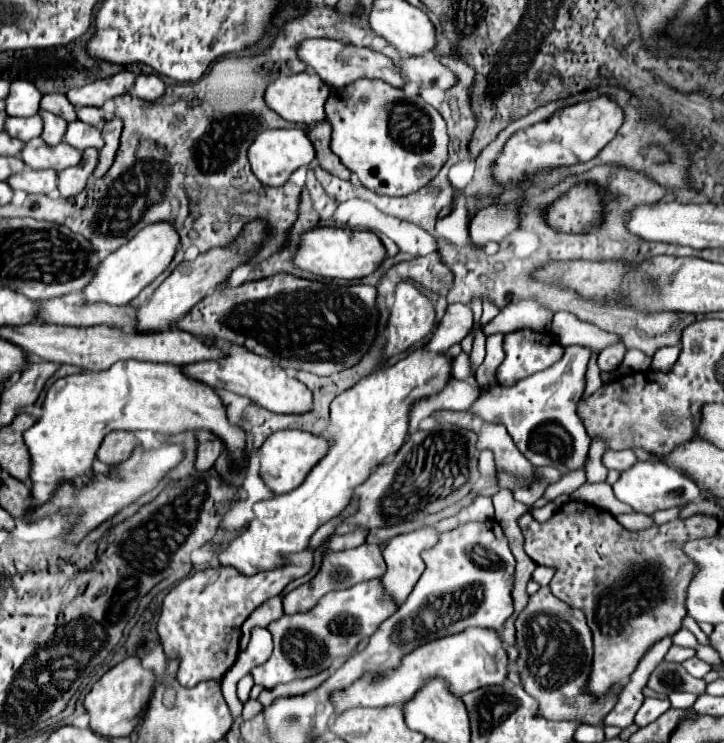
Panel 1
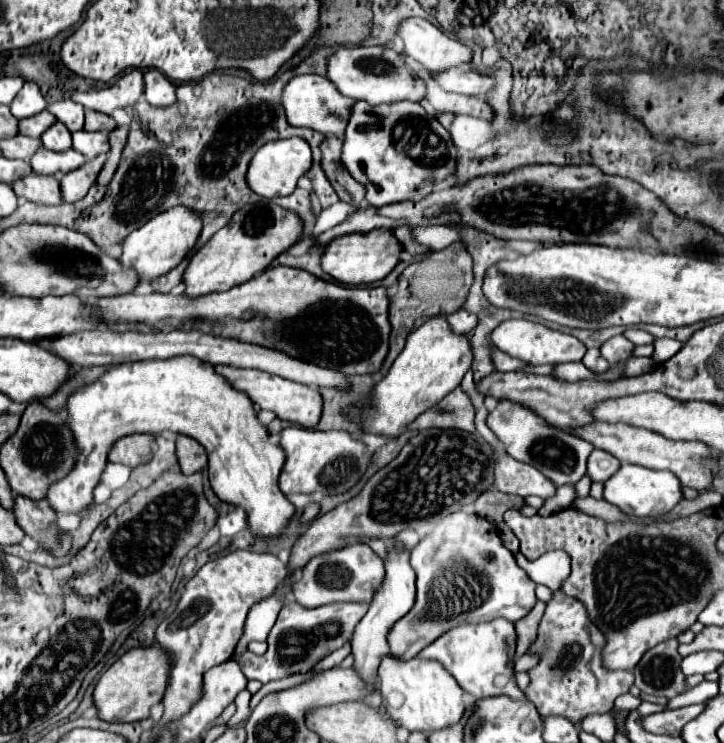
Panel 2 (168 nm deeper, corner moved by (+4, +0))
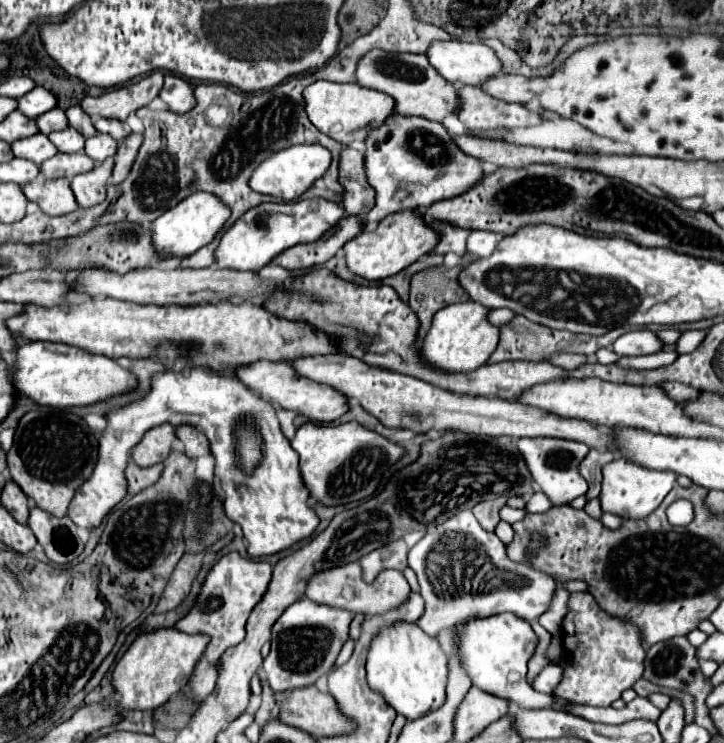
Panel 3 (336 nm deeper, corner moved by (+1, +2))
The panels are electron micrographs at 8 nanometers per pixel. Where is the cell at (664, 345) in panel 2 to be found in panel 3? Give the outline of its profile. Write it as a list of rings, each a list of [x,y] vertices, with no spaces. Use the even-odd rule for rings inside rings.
[[[687,331],[687,333],[683,333],[683,335],[679,337],[679,341],[675,343],[675,351],[677,351],[679,355],[691,353],[691,351],[703,341],[703,337],[705,337],[705,331]]]

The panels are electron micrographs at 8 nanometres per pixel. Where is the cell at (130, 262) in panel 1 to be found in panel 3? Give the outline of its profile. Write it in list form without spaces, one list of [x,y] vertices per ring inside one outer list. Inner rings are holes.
[[[205,191],[189,195],[187,199],[183,199],[181,203],[177,203],[175,207],[171,207],[169,211],[165,211],[161,217],[157,217],[153,221],[151,243],[153,243],[157,257],[183,259],[183,257],[193,255],[197,249],[201,249],[203,245],[213,241],[213,237],[223,227],[223,223],[227,221],[229,215],[231,215],[231,211],[227,209],[227,205],[223,205],[215,195],[205,193]]]

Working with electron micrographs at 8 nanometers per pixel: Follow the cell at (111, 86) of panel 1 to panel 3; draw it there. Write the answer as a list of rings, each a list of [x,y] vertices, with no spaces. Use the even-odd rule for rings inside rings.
[[[153,71],[151,75],[143,77],[137,83],[129,83],[129,87],[111,89],[99,97],[85,97],[81,101],[83,111],[89,117],[109,117],[125,121],[129,113],[145,107],[163,87],[163,73]]]

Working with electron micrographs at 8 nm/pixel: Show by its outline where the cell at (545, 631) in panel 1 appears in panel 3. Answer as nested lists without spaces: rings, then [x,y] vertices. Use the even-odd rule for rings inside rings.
[[[571,593],[567,601],[567,615],[563,619],[563,645],[565,651],[571,657],[571,665],[563,669],[563,677],[559,685],[555,687],[553,695],[567,699],[571,703],[583,703],[583,705],[597,705],[597,707],[609,707],[613,701],[621,697],[625,689],[631,689],[635,681],[643,673],[643,659],[645,659],[645,649],[641,647],[639,631],[625,623],[619,621],[605,611],[599,609],[595,599],[589,593]]]

